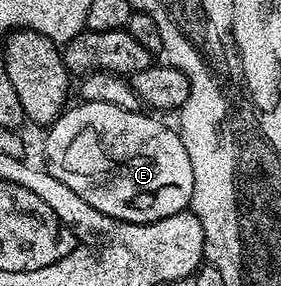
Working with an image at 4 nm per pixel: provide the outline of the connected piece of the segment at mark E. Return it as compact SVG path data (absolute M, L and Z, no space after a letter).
M78 101L78 106L70 105L65 113L60 114L52 124L48 127L45 138L45 162L49 174L55 176L55 180L59 180L63 184L67 184L67 188L71 188L71 192L75 192L75 196L79 196L83 200L87 200L87 204L91 204L91 208L95 208L99 212L103 212L107 216L117 219L119 222L154 222L155 220L163 220L167 216L175 216L181 210L190 209L193 201L193 173L191 172L191 156L187 156L187 148L183 148L183 140L180 133L176 129L173 130L169 126L164 126L160 122L160 117L154 116L152 113L144 112L140 109L128 110L127 108L119 108L115 104L107 104L106 102L87 102Z

